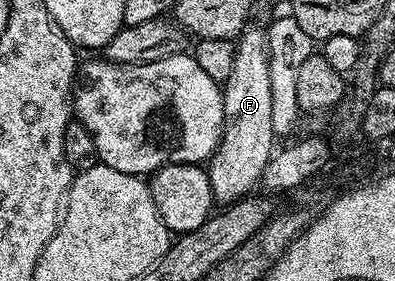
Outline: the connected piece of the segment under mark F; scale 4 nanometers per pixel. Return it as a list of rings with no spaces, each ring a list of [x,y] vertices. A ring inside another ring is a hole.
[[[247,27],[236,41],[236,62],[232,74],[221,85],[224,102],[224,126],[218,149],[208,161],[215,201],[233,202],[245,198],[259,187],[264,166],[276,151],[272,126],[272,81],[269,73],[269,38],[267,29]]]

